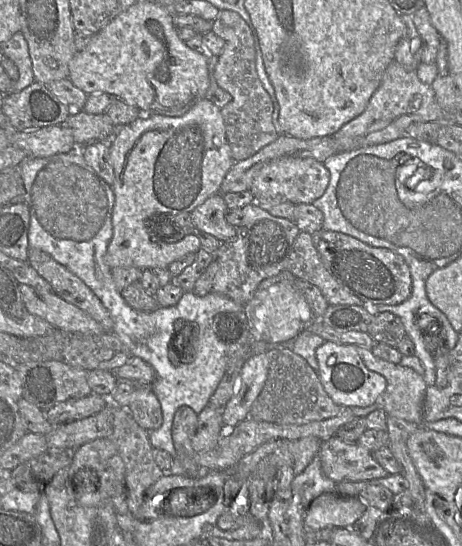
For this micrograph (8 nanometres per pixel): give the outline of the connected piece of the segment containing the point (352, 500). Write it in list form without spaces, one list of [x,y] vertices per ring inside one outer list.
[[[326,492],[316,497],[304,515],[309,530],[325,528],[351,528],[364,514],[368,505],[359,496],[343,496]]]

